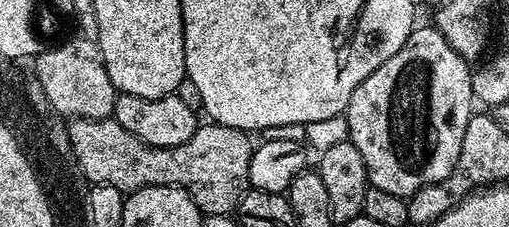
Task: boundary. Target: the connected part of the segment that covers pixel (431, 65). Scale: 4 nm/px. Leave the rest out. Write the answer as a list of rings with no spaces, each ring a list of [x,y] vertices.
[[[430,24],[419,25],[400,52],[384,60],[384,64],[352,92],[352,100],[348,100],[344,111],[350,129],[348,141],[360,151],[373,189],[409,200],[420,188],[444,180],[444,176],[456,168],[460,144],[464,144],[464,132],[468,132],[468,120],[476,110],[471,73],[471,63],[461,58],[437,28]]]

